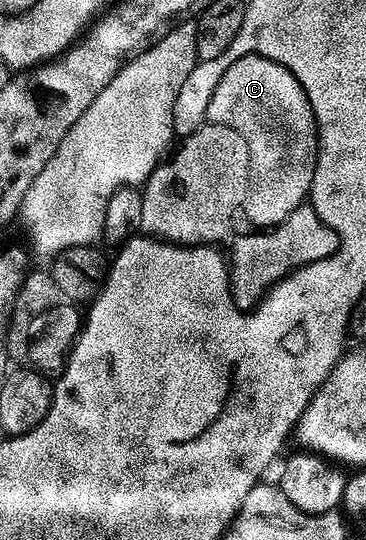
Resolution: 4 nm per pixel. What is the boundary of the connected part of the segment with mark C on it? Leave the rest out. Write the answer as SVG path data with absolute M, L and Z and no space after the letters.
M260 58L241 59L225 79L223 87L217 87L217 95L211 97L213 107L207 107L206 120L230 127L241 135L249 154L249 180L257 179L257 222L271 223L282 220L285 212L296 206L308 187L313 168L314 130L312 116L301 88L285 71Z

